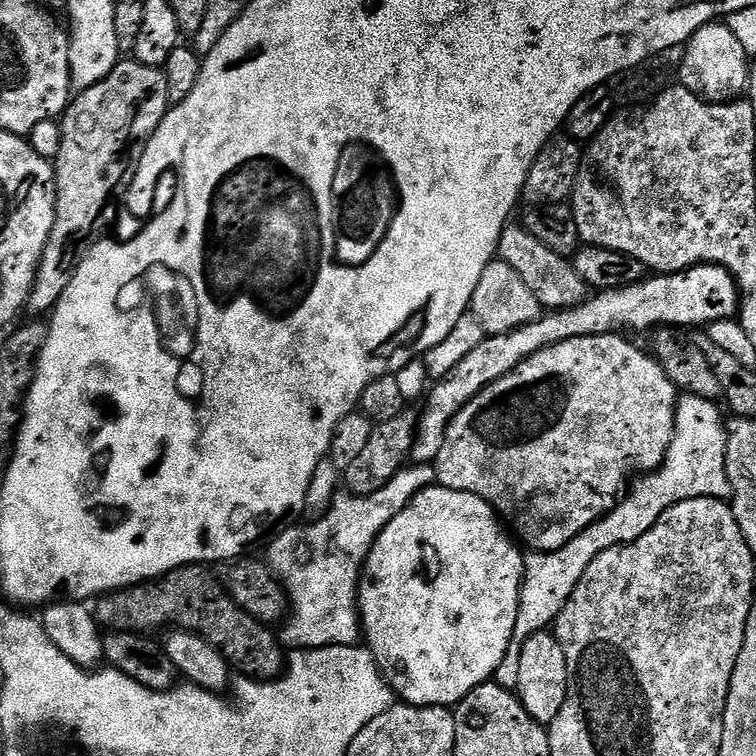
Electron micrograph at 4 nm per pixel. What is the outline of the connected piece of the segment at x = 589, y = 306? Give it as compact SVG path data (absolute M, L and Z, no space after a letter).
M695 264L681 272L652 274L633 285L597 291L573 308L548 310L539 319L522 325L512 332L497 336L485 335L479 346L470 350L450 374L446 374L431 386L432 393L424 406L424 416L419 417L416 441L410 457L412 464L432 464L446 442L448 423L485 388L498 378L510 374L526 358L538 354L558 342L570 342L570 338L590 338L613 334L632 334L655 330L661 326L675 326L681 330L703 329L714 322L737 319L740 310L740 287L736 279L721 264Z

